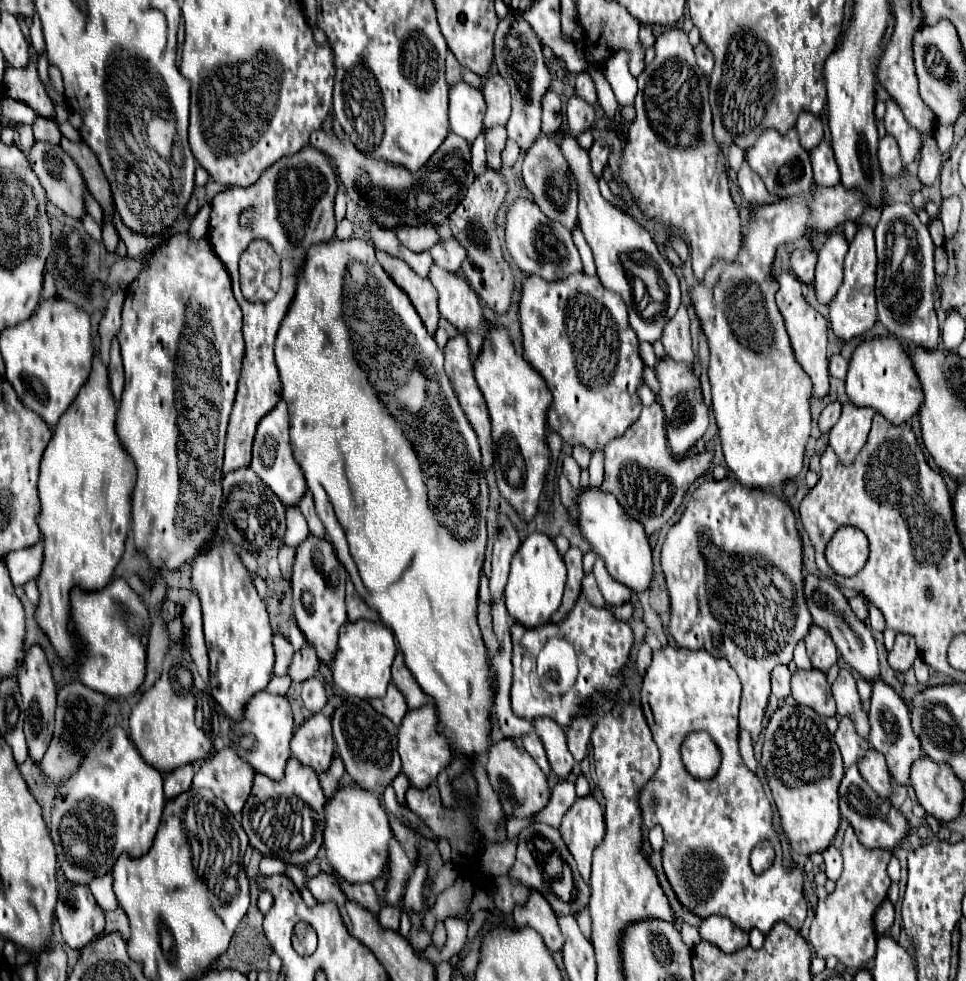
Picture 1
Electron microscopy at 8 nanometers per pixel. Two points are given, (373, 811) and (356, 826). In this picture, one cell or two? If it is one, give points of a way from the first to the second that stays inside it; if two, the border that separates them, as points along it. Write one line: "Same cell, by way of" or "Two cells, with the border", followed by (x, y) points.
Same cell, by way of (364, 808)

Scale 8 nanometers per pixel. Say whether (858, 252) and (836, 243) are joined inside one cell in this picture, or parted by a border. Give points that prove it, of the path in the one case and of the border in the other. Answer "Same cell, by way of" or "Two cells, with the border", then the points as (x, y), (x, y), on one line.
Two cells, with the border (828, 305), (829, 303), (831, 303), (834, 294), (836, 294), (836, 292), (839, 290), (840, 284), (842, 284), (844, 258), (848, 253), (849, 243)

